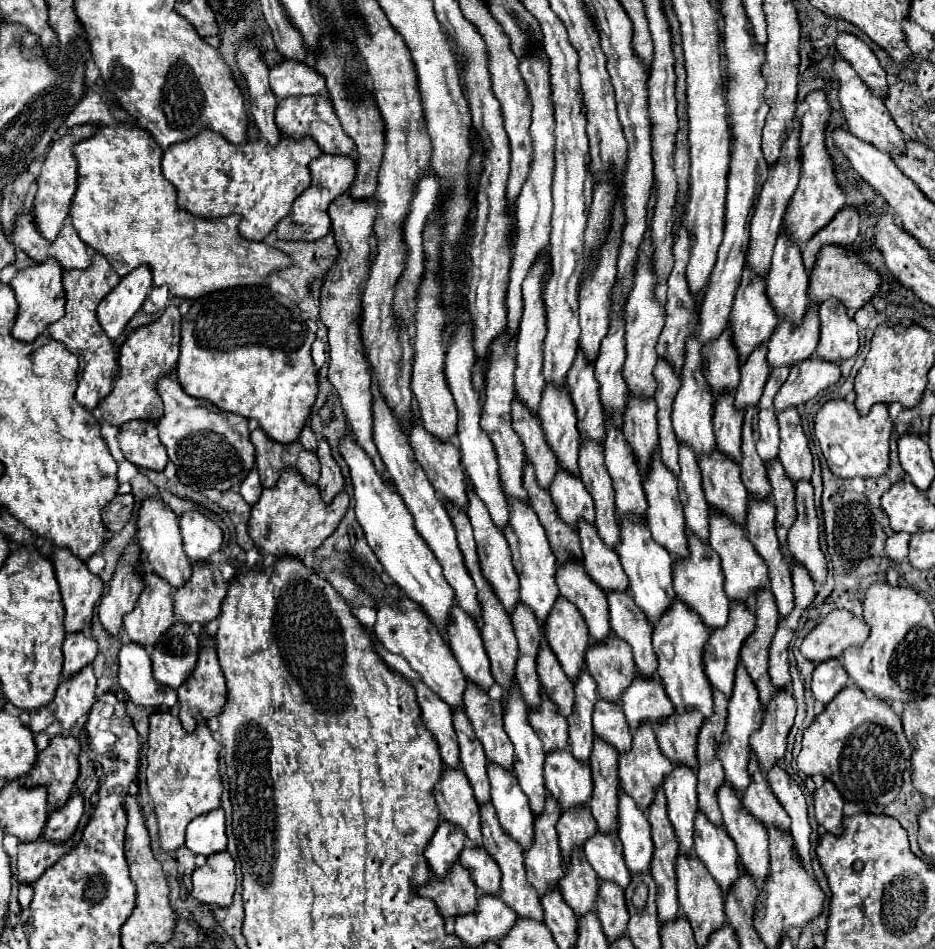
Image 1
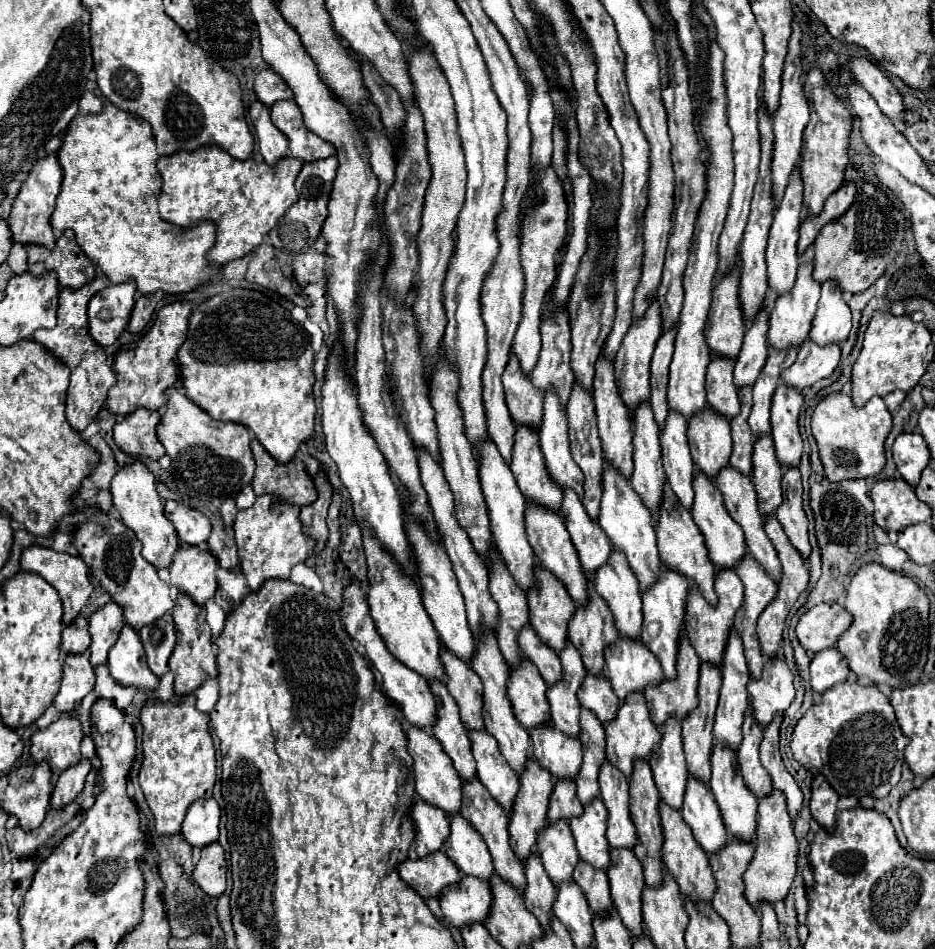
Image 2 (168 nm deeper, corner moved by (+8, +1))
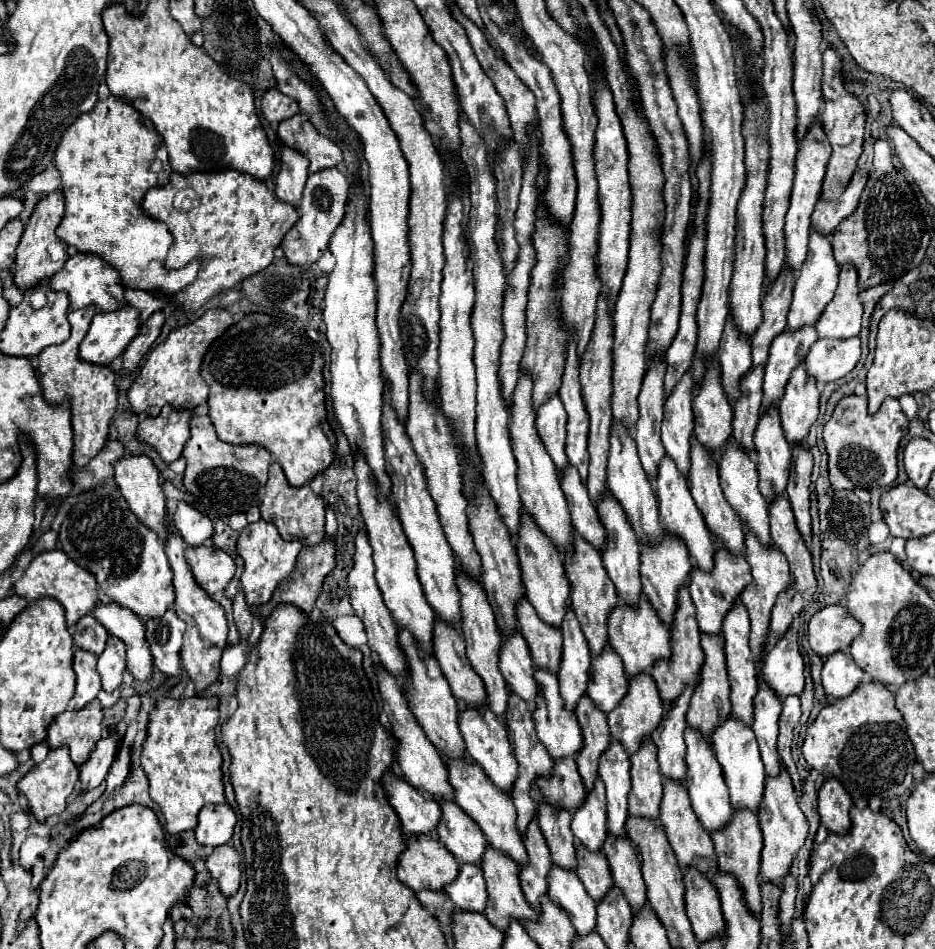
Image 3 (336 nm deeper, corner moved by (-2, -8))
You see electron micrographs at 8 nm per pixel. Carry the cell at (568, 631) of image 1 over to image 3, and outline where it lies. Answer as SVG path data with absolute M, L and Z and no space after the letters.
M523 513L519 539L515 543L519 553L519 563L523 571L523 585L527 591L527 601L535 607L537 615L551 627L561 627L563 615L567 613L567 601L571 597L571 583L565 575L563 559L559 559L559 553L555 547L551 547L551 541L545 535L539 535L539 529L531 519L527 519L527 513Z

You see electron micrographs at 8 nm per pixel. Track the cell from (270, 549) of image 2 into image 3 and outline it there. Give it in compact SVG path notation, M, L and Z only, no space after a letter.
M257 521L257 523L249 523L237 541L237 553L243 557L245 561L245 571L241 575L241 585L247 597L249 605L265 605L271 601L275 589L279 587L279 583L283 579L287 579L287 575L293 571L295 563L297 563L297 555L301 551L301 543L299 541L285 541L281 539L277 527L269 521Z

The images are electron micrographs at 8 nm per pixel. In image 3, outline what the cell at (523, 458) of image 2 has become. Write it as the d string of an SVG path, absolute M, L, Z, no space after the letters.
M553 395L545 405L541 405L537 409L535 427L537 427L539 439L543 441L549 457L553 459L559 475L563 475L563 471L569 467L567 455L563 451L565 421L567 421L567 415L565 415L563 403L561 403L561 399L557 395Z

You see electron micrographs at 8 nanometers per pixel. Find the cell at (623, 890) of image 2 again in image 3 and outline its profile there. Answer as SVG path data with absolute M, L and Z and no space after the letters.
M609 833L607 843L603 845L603 853L609 861L615 885L623 891L631 909L639 913L647 903L647 899L645 899L645 881L641 875L641 861L637 851L633 849L631 841L615 839Z

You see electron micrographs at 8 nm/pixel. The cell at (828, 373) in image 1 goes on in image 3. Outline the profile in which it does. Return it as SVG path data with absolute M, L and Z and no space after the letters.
M859 337L855 339L817 339L811 347L805 367L807 373L819 383L825 385L829 381L843 379L853 371L861 355Z

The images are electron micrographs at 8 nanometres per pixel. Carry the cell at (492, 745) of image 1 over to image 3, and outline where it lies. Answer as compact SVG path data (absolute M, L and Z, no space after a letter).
M443 621L435 623L435 659L439 661L457 701L465 703L467 709L479 707L487 701L483 681L465 655L463 633Z

